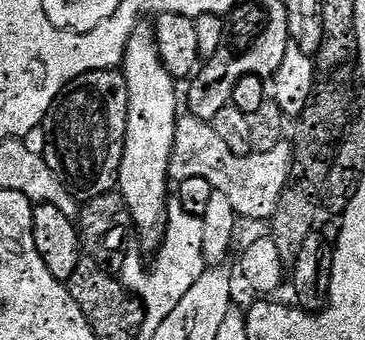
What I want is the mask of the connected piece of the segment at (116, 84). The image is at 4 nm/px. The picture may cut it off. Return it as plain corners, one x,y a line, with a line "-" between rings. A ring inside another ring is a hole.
112,68
81,73
50,104
50,112
40,126
50,145
41,147
40,153
71,193
102,197
117,186
127,127
128,95
122,72

